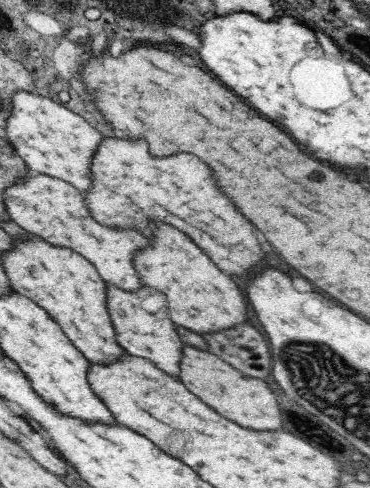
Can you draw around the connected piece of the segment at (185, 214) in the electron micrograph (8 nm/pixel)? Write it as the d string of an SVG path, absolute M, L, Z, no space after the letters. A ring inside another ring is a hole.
M105 138L100 145L91 161L91 186L82 192L90 215L99 224L133 228L149 238L149 220L161 220L191 236L227 274L247 276L265 264L267 254L255 238L253 224L215 186L211 170L197 156L181 152L167 158L153 158L147 142L141 138Z

